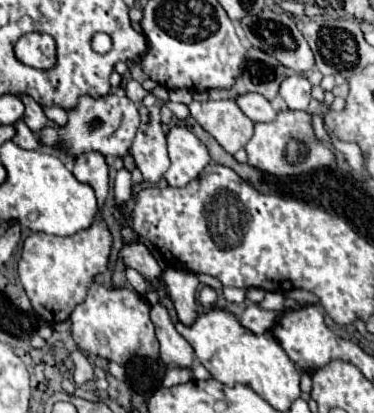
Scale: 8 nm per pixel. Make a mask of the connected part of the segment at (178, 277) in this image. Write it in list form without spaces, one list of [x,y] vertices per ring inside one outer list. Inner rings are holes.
[[[166,269],[160,277],[166,285],[166,295],[172,299],[178,319],[182,323],[192,323],[198,313],[196,305],[196,285],[198,279],[196,275],[188,271],[176,271],[176,269]]]

